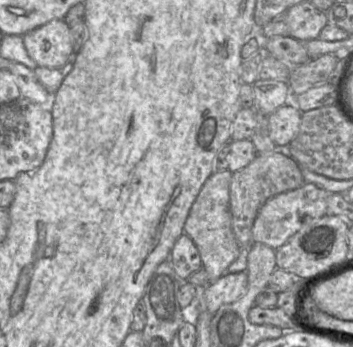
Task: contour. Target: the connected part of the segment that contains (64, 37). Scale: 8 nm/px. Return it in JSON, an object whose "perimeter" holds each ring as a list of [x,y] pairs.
{"perimeter":[[[54,19],[23,36],[29,57],[38,66],[60,68],[74,56],[70,27],[64,19]]]}

